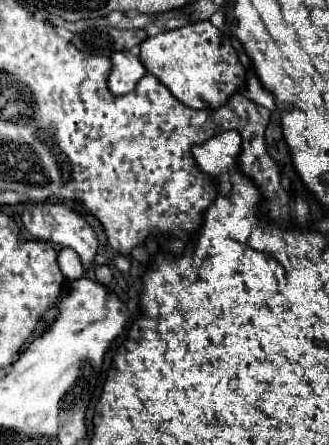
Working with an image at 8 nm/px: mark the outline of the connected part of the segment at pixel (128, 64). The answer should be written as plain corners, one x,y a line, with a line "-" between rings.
128,51
112,55
112,73
110,73
108,85
114,95
126,95
134,91
134,87
144,75
146,75
146,69
136,55

